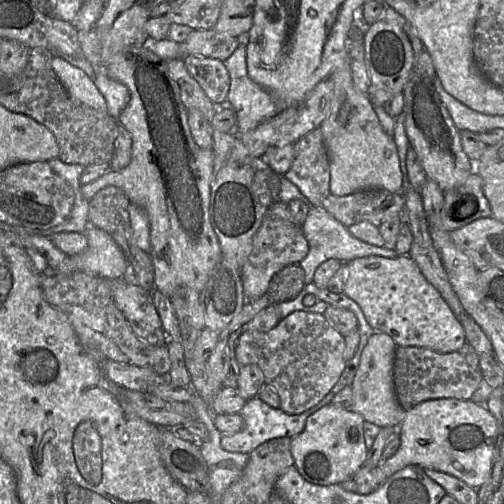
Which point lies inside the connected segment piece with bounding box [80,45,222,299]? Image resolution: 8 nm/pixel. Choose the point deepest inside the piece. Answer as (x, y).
(168, 177)

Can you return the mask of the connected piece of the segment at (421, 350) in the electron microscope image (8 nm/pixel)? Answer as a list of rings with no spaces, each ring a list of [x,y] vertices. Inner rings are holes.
[[[466,342],[459,350],[449,353],[441,353],[424,347],[397,346],[393,379],[397,400],[402,408],[407,411],[430,399],[470,400],[483,380],[483,376],[479,357],[473,347]]]

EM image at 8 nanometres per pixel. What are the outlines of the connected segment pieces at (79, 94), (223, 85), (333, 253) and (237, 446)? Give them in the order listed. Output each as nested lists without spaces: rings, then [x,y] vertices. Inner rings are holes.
[[[57,54],[53,55],[52,68],[73,99],[96,110],[107,111],[105,99],[84,71]]]
[[[188,55],[182,60],[207,98],[216,106],[226,105],[230,78],[223,62],[200,55]]]
[[[310,206],[306,220],[301,225],[301,230],[306,237],[309,246],[306,257],[299,262],[299,265],[305,272],[304,284],[311,283],[317,267],[329,259],[336,259],[342,263],[347,263],[356,258],[367,256],[384,256],[387,258],[397,257],[394,250],[371,245],[355,238],[350,233],[349,229],[336,220],[331,214],[324,209],[314,206]]]
[[[328,393],[319,403],[300,414],[287,414],[280,408],[272,408],[262,401],[257,395],[246,401],[239,412],[244,420],[244,427],[232,435],[222,435],[220,440],[221,447],[229,452],[250,453],[262,443],[275,439],[288,437],[292,438],[301,433],[305,428],[305,423],[310,415],[315,413],[323,406],[331,403],[335,393]]]

